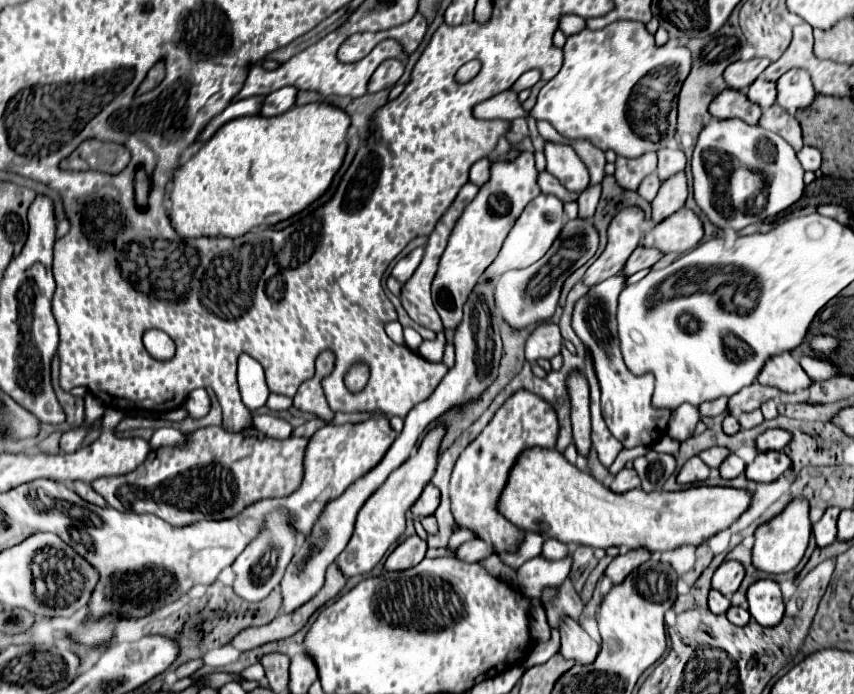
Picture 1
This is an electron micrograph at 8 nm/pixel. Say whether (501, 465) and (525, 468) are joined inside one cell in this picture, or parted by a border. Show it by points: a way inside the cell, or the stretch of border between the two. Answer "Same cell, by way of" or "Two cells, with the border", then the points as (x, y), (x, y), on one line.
Two cells, with the border (498, 505), (501, 494), (507, 485), (509, 474), (517, 463), (519, 456), (523, 455), (523, 452), (536, 447), (556, 449)

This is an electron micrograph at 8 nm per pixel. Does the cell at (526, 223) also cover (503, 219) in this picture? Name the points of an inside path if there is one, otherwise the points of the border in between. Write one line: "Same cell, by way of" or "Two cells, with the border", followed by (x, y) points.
Two cells, with the border (483, 278), (485, 270), (489, 268), (499, 255), (511, 228), (515, 225), (525, 206), (542, 193)

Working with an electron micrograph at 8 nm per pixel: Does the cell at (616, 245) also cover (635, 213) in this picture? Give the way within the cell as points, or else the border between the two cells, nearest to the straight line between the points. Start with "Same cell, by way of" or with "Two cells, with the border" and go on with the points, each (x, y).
Same cell, by way of (622, 235)

